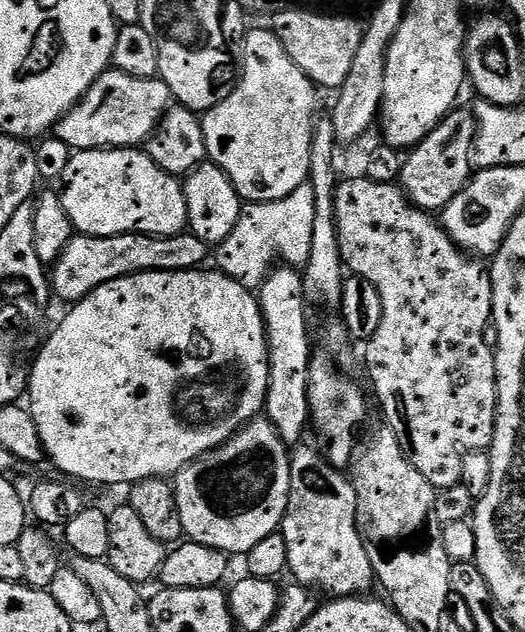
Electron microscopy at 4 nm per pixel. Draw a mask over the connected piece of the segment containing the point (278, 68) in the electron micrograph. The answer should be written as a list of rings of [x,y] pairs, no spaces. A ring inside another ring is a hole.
[[[249,29],[242,39],[238,58],[242,63],[242,73],[236,86],[230,92],[230,96],[222,100],[222,104],[207,111],[202,118],[207,161],[223,168],[245,203],[282,200],[282,196],[296,194],[299,186],[303,182],[305,185],[310,178],[310,148],[314,119],[318,114],[318,90],[304,75],[302,68],[298,68],[298,64],[294,64],[294,60],[286,56],[271,29]]]

